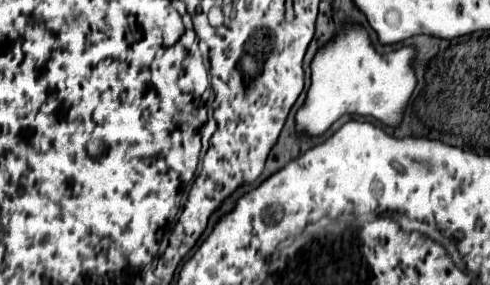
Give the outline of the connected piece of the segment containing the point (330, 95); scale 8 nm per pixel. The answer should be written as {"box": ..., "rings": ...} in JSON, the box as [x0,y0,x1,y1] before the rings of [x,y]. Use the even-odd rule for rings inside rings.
{"box":[296,23,416,135],"rings":[[[352,23],[352,29],[340,29],[340,33],[336,33],[328,45],[322,45],[312,59],[312,85],[296,113],[296,135],[324,135],[330,125],[346,113],[374,117],[396,129],[404,117],[408,97],[416,87],[412,57],[416,57],[416,49],[410,45],[380,55],[360,23]]]}

